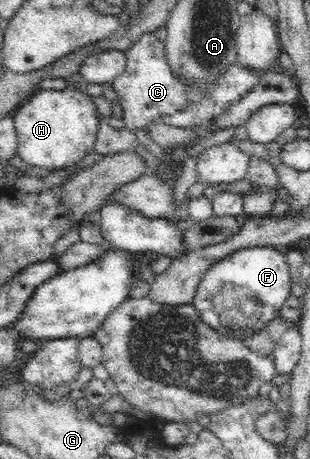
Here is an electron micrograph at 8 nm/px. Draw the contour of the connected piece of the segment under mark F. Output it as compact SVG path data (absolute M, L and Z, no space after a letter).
M246 247L236 249L222 257L220 261L212 263L208 271L204 273L202 282L199 283L194 300L192 301L202 321L210 325L220 336L228 336L234 339L244 340L254 333L260 332L276 317L280 317L280 311L287 307L287 299L291 295L290 268L286 263L286 255L268 247Z

